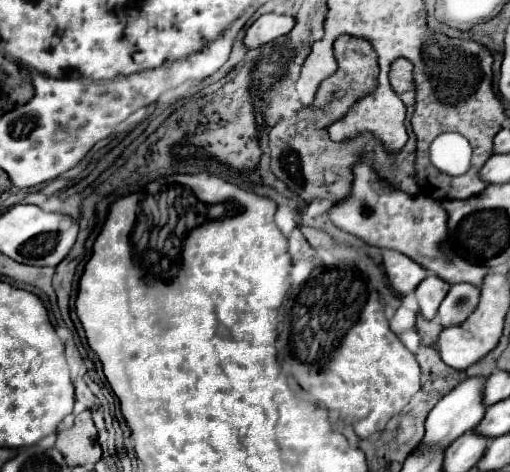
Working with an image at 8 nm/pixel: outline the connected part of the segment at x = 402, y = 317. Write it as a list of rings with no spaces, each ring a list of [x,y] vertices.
[[[400,306],[400,308],[394,312],[392,320],[390,320],[390,328],[392,328],[392,332],[400,334],[400,332],[415,330],[415,322],[416,313],[408,310],[408,308],[404,308],[404,306]]]

